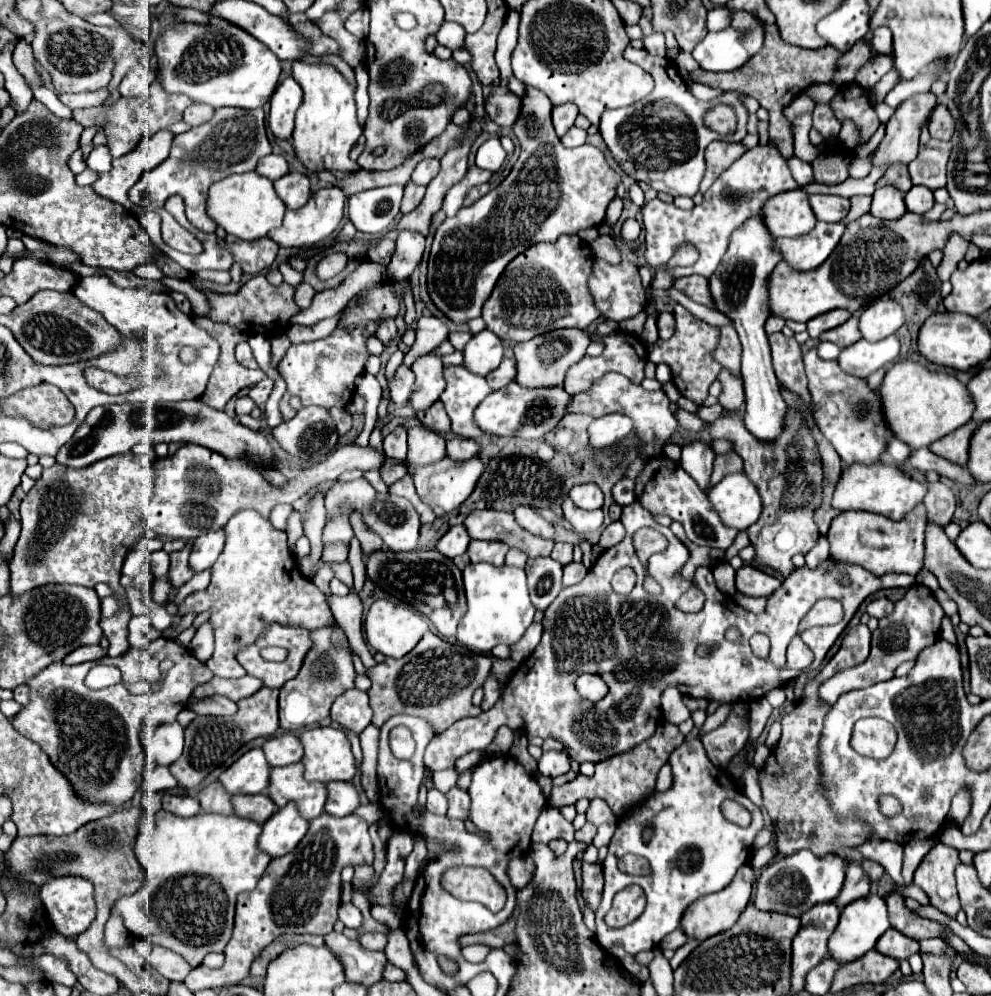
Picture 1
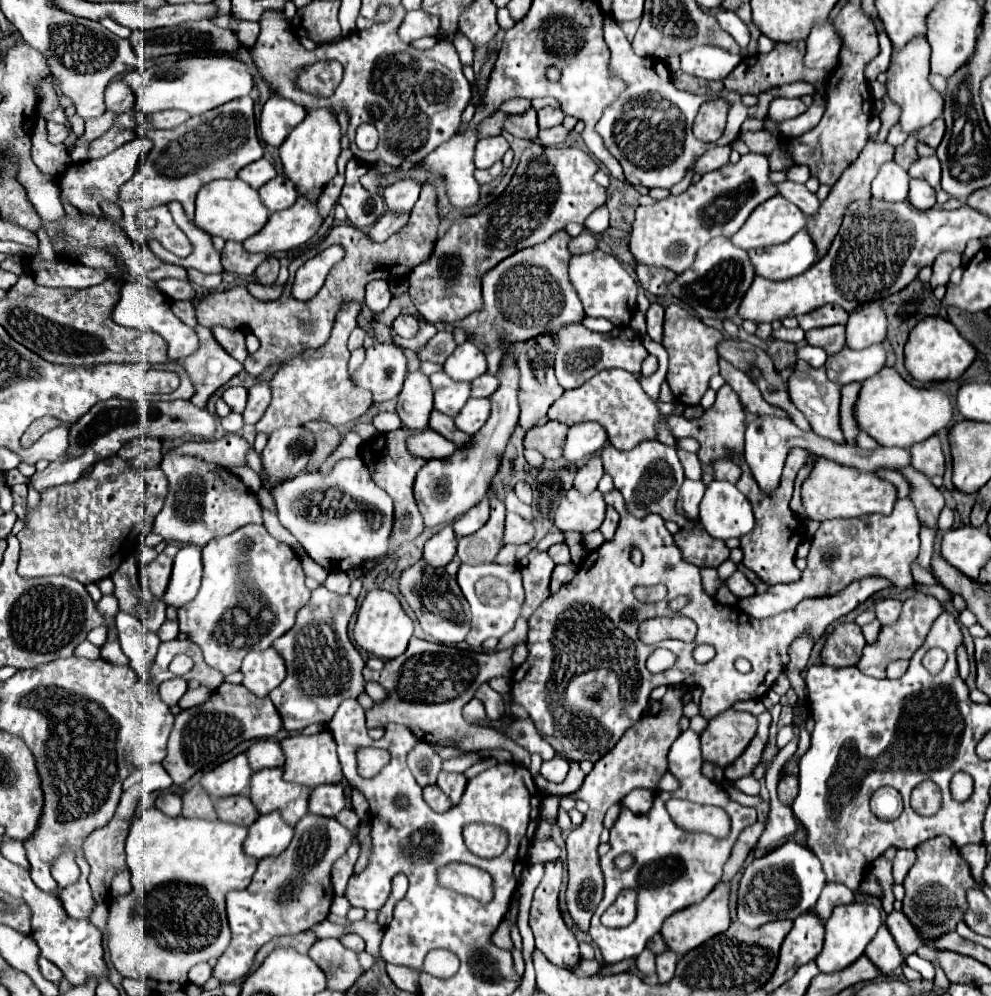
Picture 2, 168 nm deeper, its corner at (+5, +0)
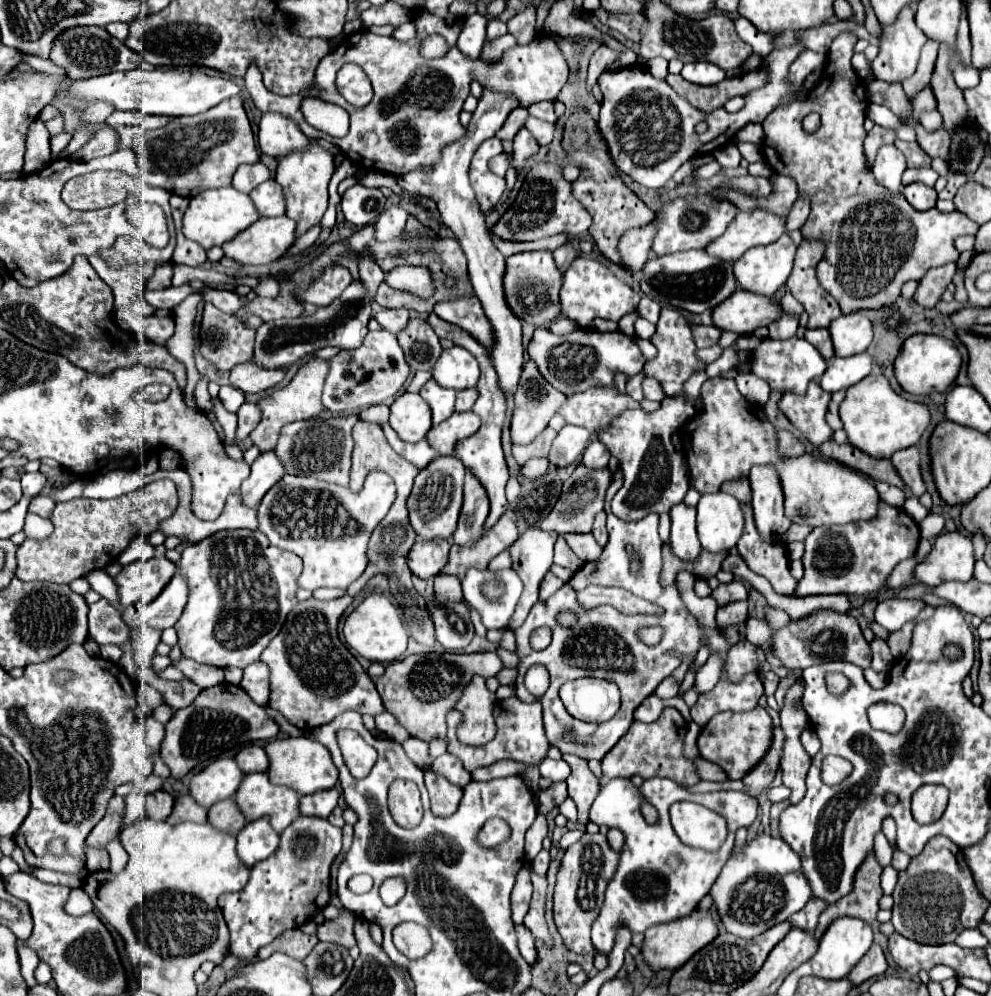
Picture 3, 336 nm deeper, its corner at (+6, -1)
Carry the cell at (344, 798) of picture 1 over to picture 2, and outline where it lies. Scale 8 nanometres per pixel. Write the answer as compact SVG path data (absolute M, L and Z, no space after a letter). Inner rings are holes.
M322 784L316 786L310 794L310 812L320 816L336 816L340 810L344 810L346 798L342 784Z

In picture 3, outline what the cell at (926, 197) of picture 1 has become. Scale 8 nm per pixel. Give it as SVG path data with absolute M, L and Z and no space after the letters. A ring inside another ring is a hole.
M911 183L903 189L905 199L915 211L927 211L933 209L937 203L937 191L933 187L927 187L923 183Z

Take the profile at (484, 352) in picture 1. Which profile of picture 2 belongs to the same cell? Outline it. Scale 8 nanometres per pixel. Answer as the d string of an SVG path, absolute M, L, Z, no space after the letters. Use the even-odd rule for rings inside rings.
M470 340L460 344L444 362L444 372L458 382L472 382L488 370L484 352Z

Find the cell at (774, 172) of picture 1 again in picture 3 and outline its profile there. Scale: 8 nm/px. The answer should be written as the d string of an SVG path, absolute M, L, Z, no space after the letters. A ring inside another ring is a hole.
M685 197L669 201L661 207L661 225L653 239L653 251L667 255L687 249L703 249L709 241L719 237L739 209L729 201L713 201L709 197Z

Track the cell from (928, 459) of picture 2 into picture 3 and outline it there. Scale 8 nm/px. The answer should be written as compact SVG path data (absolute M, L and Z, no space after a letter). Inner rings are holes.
M907 447L907 449L893 453L891 461L893 461L893 467L897 469L901 481L905 481L907 491L913 497L919 499L925 493L925 483L921 479L921 471L919 471L919 451L917 451L917 447Z

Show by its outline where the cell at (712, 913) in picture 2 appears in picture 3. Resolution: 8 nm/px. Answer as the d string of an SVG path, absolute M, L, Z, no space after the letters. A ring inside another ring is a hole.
M695 909L685 919L677 919L663 925L653 925L645 931L645 939L641 945L643 961L655 971L675 971L685 965L701 947L711 943L717 937L717 923L709 911Z

